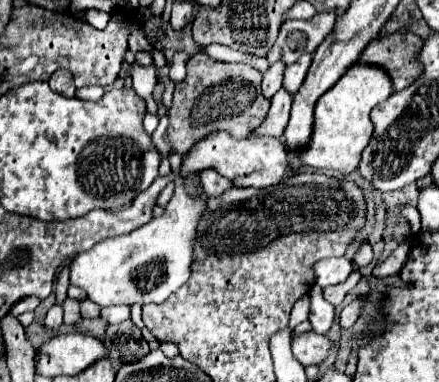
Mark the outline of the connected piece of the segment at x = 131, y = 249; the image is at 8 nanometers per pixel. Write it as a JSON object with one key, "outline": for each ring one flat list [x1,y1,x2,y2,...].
{"outline":[[171,150,169,162,175,174,175,192,165,206,165,212,129,234,97,242,91,250,85,250,71,262,71,284,83,288,91,302,99,306,163,302,189,280,195,226,203,214,205,198,193,198,185,192,184,179,180,175,182,156]]}

